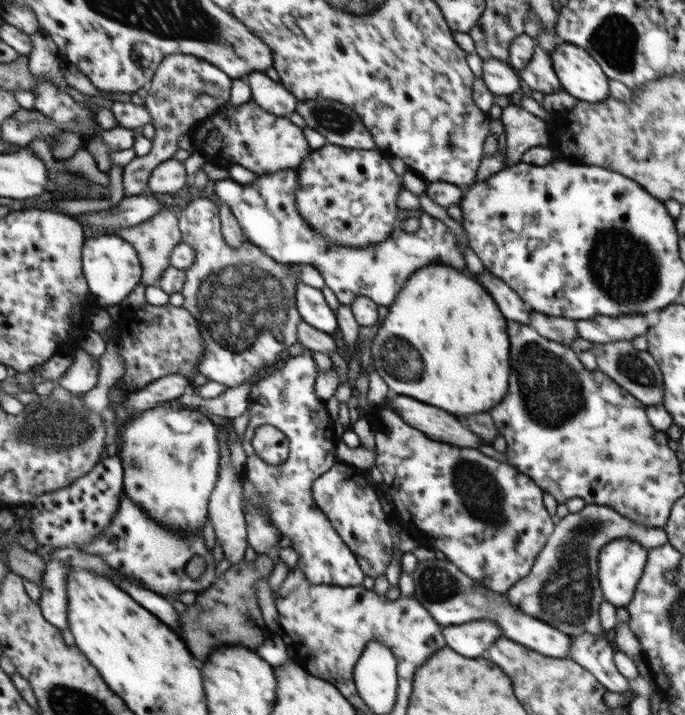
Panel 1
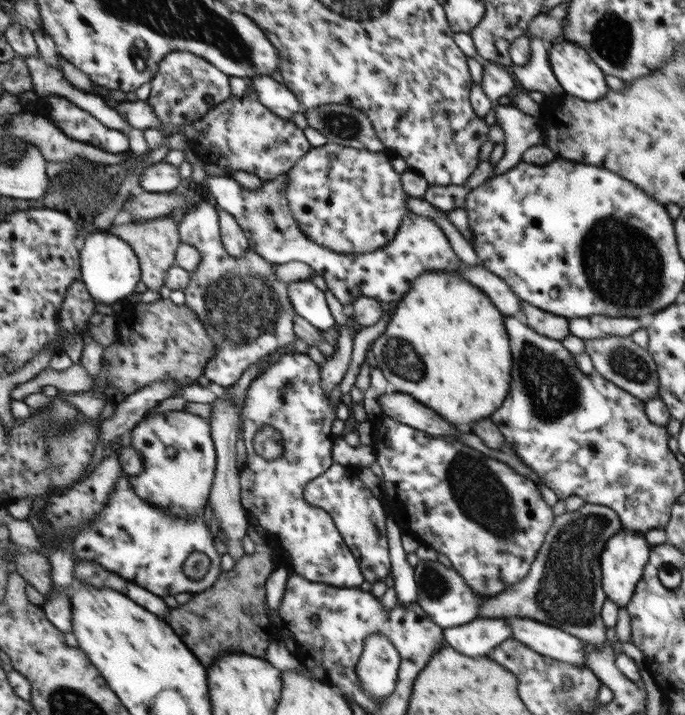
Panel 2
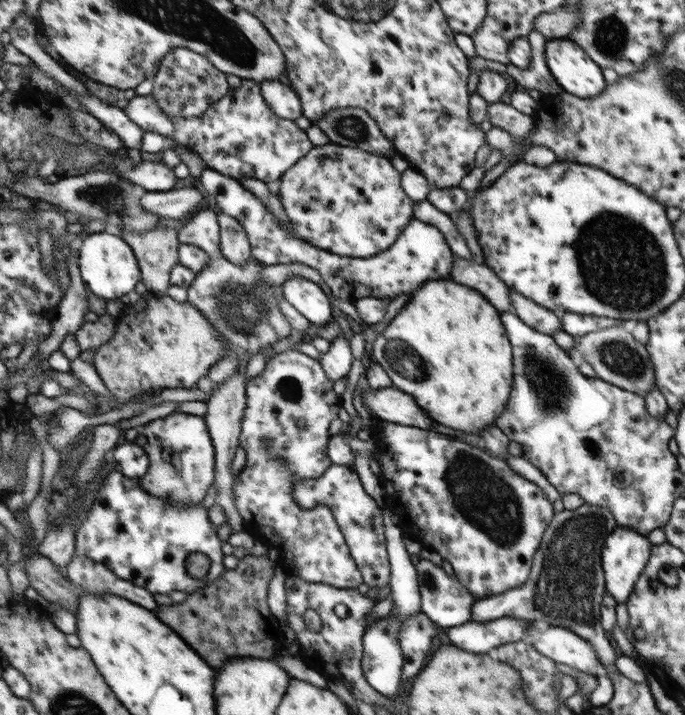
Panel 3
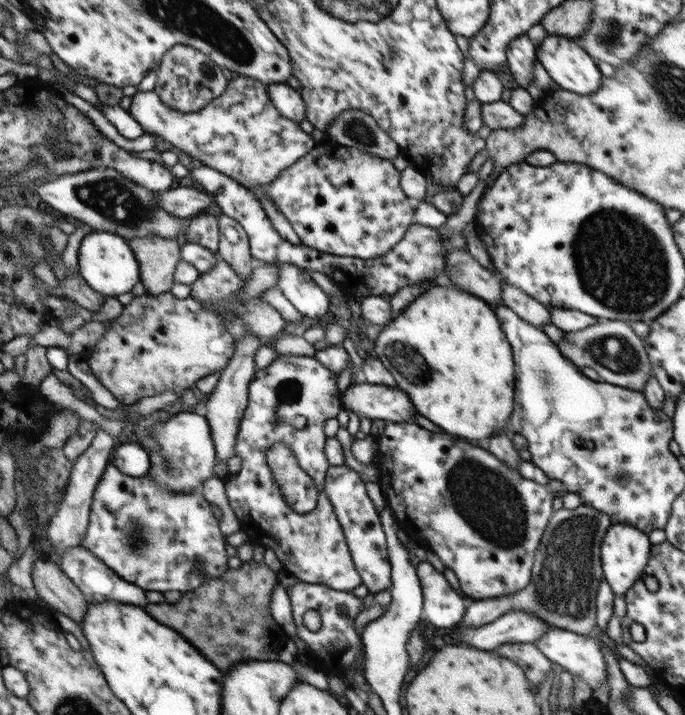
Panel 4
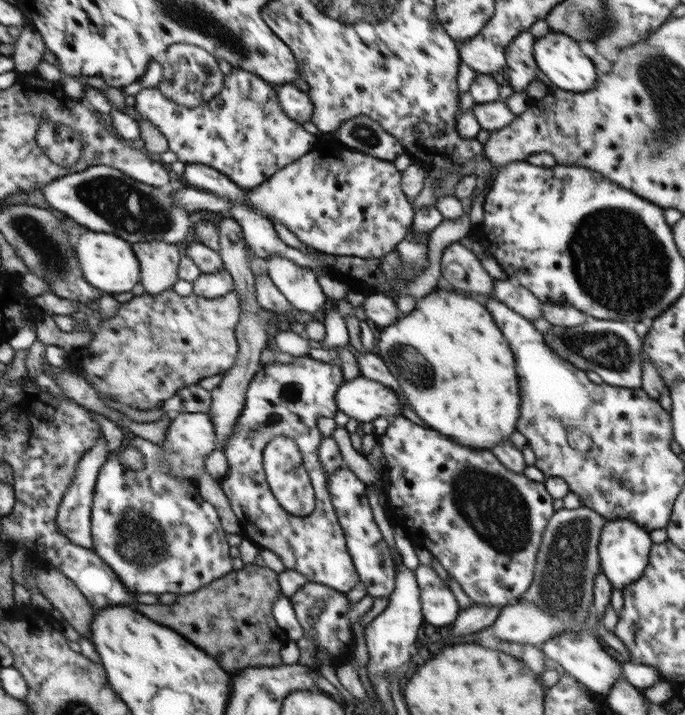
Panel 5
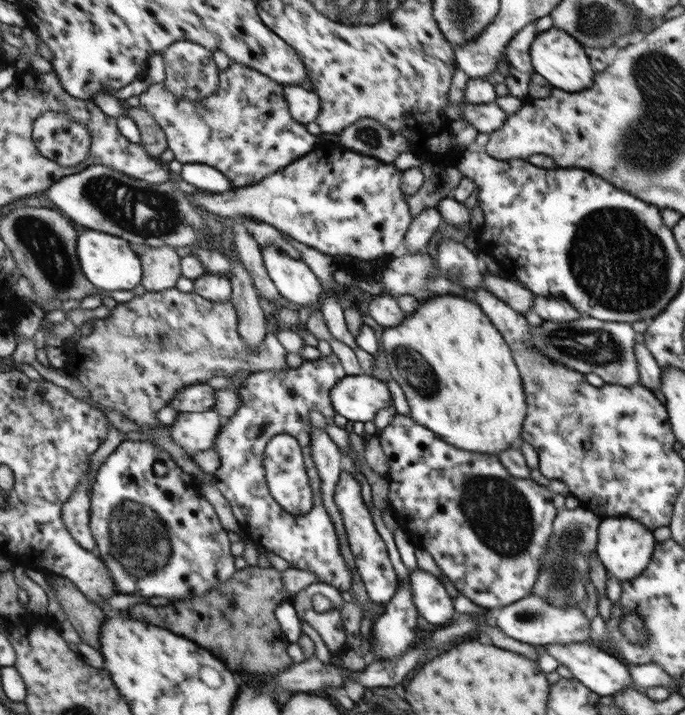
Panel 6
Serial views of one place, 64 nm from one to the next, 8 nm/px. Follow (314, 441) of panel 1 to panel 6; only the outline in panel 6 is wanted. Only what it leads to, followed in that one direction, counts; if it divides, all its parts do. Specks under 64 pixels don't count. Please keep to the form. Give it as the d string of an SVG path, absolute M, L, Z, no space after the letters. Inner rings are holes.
M334 353L314 360L305 360L298 368L288 370L266 370L253 372L240 387L240 405L220 431L211 449L220 456L220 467L213 474L216 490L226 497L232 512L241 525L243 535L257 546L278 554L290 566L314 572L318 580L336 587L340 591L350 589L352 572L340 554L336 528L324 508L320 490L318 468L311 456L310 410L316 409L325 416L336 414L330 402L330 389L338 379L346 376L339 356ZM276 435L290 435L298 442L303 455L305 472L313 494L313 507L309 517L293 515L282 508L268 490L264 453L267 442Z

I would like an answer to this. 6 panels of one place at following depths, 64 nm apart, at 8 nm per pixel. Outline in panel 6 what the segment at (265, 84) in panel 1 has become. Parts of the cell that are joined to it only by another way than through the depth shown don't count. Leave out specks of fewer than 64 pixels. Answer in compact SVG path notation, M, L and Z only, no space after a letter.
M296 84L284 85L284 97L292 118L303 125L314 122L320 114L320 95L314 90Z

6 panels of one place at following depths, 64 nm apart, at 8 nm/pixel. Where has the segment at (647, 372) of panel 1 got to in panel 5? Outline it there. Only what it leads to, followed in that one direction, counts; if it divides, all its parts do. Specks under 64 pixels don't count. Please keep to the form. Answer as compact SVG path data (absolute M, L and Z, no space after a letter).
M589 315L586 318L578 326L552 325L552 329L544 333L544 342L562 360L574 364L580 370L596 372L606 384L629 389L642 386L645 359L640 351L643 348L643 339L636 334L635 328L627 322L613 319L606 321Z

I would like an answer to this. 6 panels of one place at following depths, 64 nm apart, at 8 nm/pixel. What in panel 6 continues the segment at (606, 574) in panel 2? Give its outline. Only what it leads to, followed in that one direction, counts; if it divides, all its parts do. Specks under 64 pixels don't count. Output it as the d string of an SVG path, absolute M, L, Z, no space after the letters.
M606 517L600 521L598 527L597 555L600 557L607 573L618 581L634 579L648 566L654 546L657 542L653 531L646 528L638 519L628 517Z

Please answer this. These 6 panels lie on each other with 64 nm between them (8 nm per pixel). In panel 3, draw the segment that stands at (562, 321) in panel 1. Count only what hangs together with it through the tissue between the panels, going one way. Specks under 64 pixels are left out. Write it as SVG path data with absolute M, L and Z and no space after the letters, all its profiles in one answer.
M510 289L509 300L512 312L528 326L552 336L556 330L562 330L562 322L560 322L558 314L539 306L518 291Z

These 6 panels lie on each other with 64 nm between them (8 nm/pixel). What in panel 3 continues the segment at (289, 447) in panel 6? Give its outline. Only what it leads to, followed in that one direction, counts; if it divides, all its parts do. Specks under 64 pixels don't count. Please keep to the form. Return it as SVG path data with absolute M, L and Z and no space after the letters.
M331 464L326 472L316 479L298 477L298 479L294 479L292 494L294 494L294 500L304 510L310 510L318 505L330 507L346 544L349 546L350 554L363 576L364 584L374 588L374 586L384 587L389 583L391 566L387 553L383 509L364 490L362 481L352 464Z

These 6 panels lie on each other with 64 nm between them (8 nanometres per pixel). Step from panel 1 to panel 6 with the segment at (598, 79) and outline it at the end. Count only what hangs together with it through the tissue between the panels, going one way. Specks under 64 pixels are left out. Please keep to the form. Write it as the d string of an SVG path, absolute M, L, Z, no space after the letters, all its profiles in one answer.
M550 27L536 35L530 45L530 58L534 70L541 74L554 87L566 92L578 92L592 86L595 72L590 66L590 60L576 38L558 27Z

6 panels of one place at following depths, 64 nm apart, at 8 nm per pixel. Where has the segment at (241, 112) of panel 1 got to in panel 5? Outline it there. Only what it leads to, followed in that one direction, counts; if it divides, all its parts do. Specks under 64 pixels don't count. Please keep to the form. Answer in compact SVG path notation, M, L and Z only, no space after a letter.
M233 68L230 74L224 75L222 90L201 105L178 105L178 102L168 99L158 87L150 87L135 95L134 109L164 134L169 149L176 154L178 161L210 166L244 190L267 182L270 176L308 154L317 140L317 136L307 132L299 122L284 113L275 85L244 69Z

